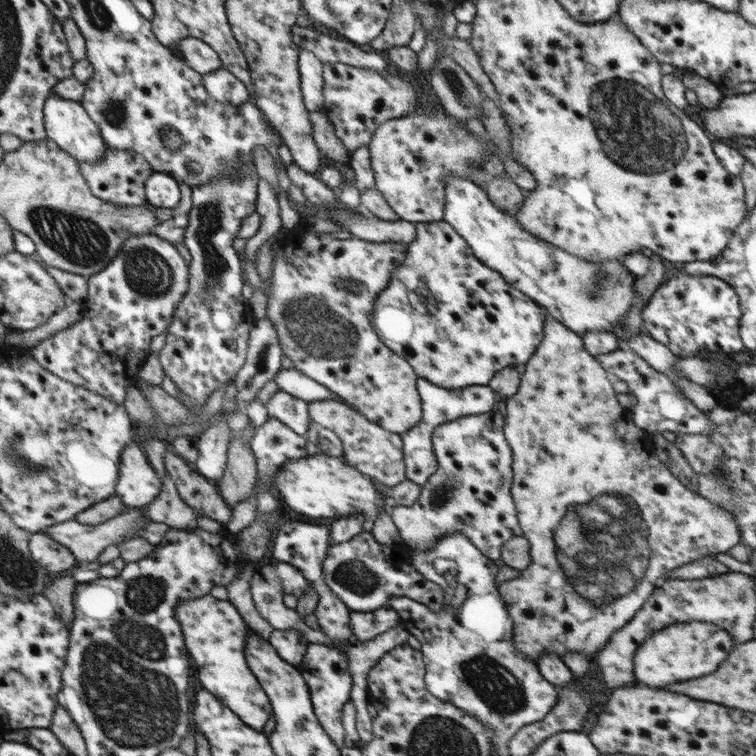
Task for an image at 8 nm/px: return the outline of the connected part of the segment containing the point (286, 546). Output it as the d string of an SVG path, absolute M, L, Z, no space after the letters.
M286 523L274 538L273 557L294 565L314 585L324 581L323 562L330 543L328 526Z

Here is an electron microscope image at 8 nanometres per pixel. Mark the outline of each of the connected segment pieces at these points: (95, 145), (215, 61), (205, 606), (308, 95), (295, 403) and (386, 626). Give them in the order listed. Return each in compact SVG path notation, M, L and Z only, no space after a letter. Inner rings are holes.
M52 92L49 98L45 101L45 128L47 140L54 142L62 150L66 150L78 162L86 162L86 164L96 164L98 160L104 158L106 154L105 141L101 136L98 125L90 118L90 115L82 108L80 102L74 100L66 100L66 98L58 98Z
M186 37L178 42L176 48L170 48L172 54L186 61L190 68L198 71L201 75L216 72L222 68L222 61L218 53L203 40Z
M208 593L184 599L176 607L175 618L184 634L189 657L198 668L202 688L218 697L250 728L264 733L264 725L272 713L270 699L246 663L244 646L249 628L236 607L229 600L217 599Z
M300 49L298 72L302 98L309 112L318 111L324 104L323 62L312 51Z
M284 391L275 392L266 405L270 418L289 426L296 434L306 436L310 425L309 403Z
M390 606L371 611L351 611L350 627L358 642L372 640L400 623L398 612Z

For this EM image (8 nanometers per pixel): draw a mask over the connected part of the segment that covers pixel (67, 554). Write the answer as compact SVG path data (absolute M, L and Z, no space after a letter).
M33 533L29 540L33 558L42 565L51 578L51 574L62 574L77 564L76 555L60 542L54 542L48 534Z

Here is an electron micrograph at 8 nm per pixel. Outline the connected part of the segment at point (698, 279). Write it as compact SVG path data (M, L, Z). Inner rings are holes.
M682 264L668 266L666 277L641 310L644 328L653 340L663 342L682 359L745 350L739 333L741 306L733 286L716 276L688 276L682 272Z

